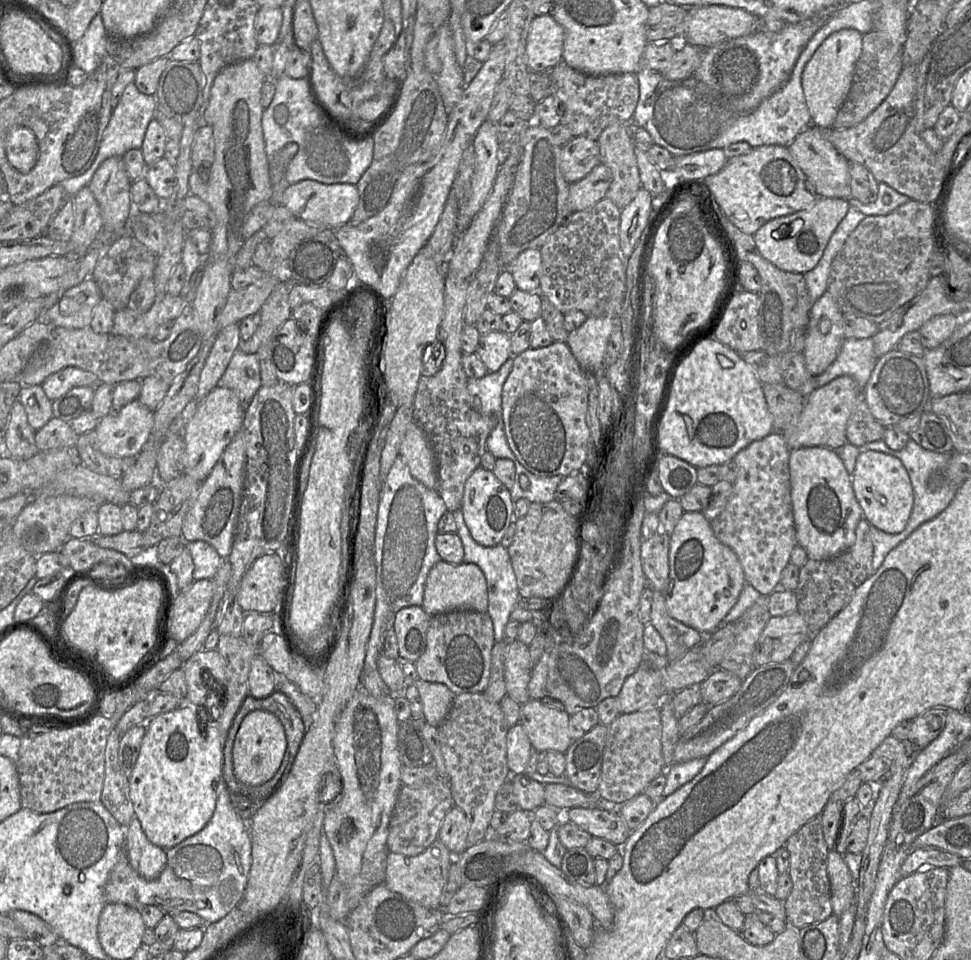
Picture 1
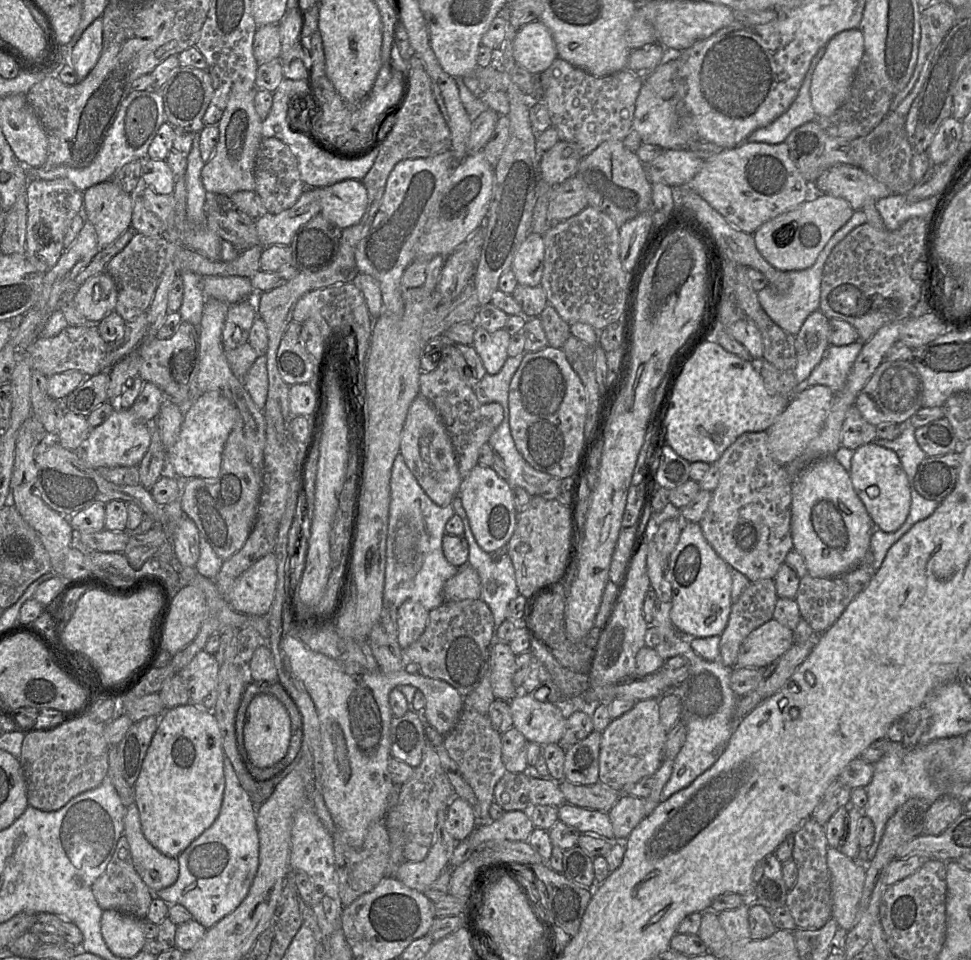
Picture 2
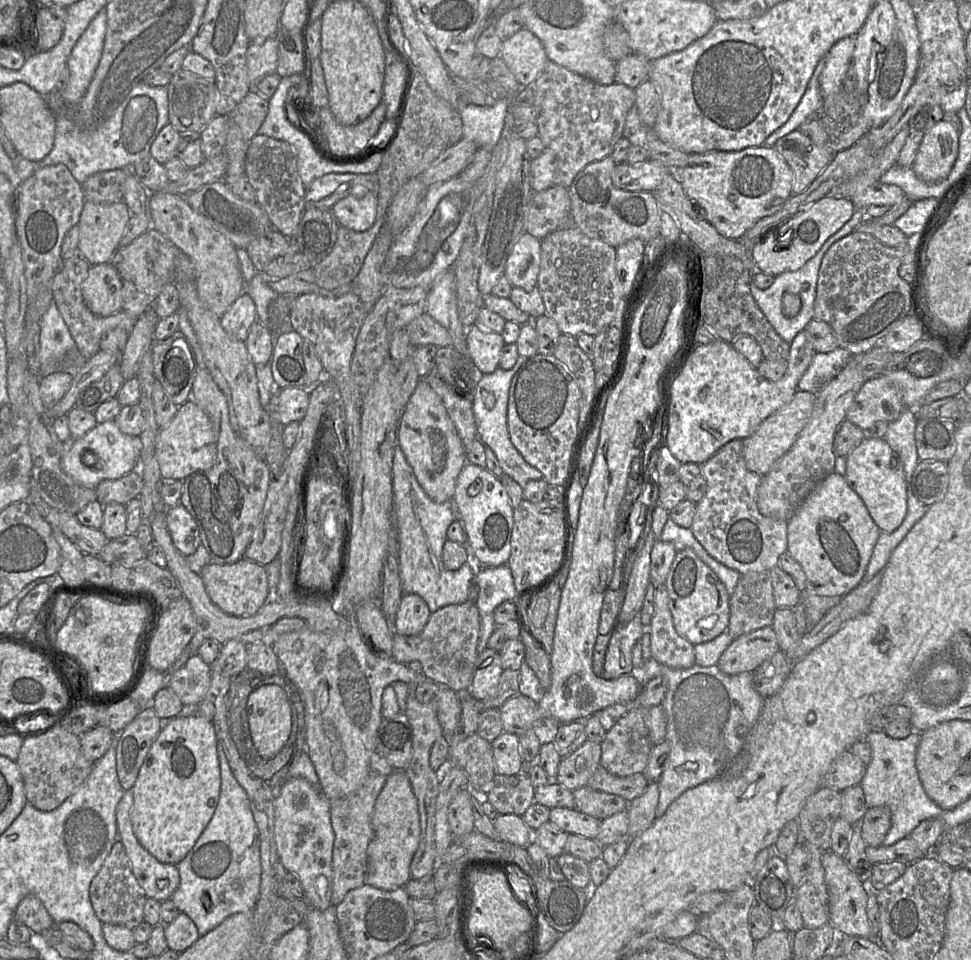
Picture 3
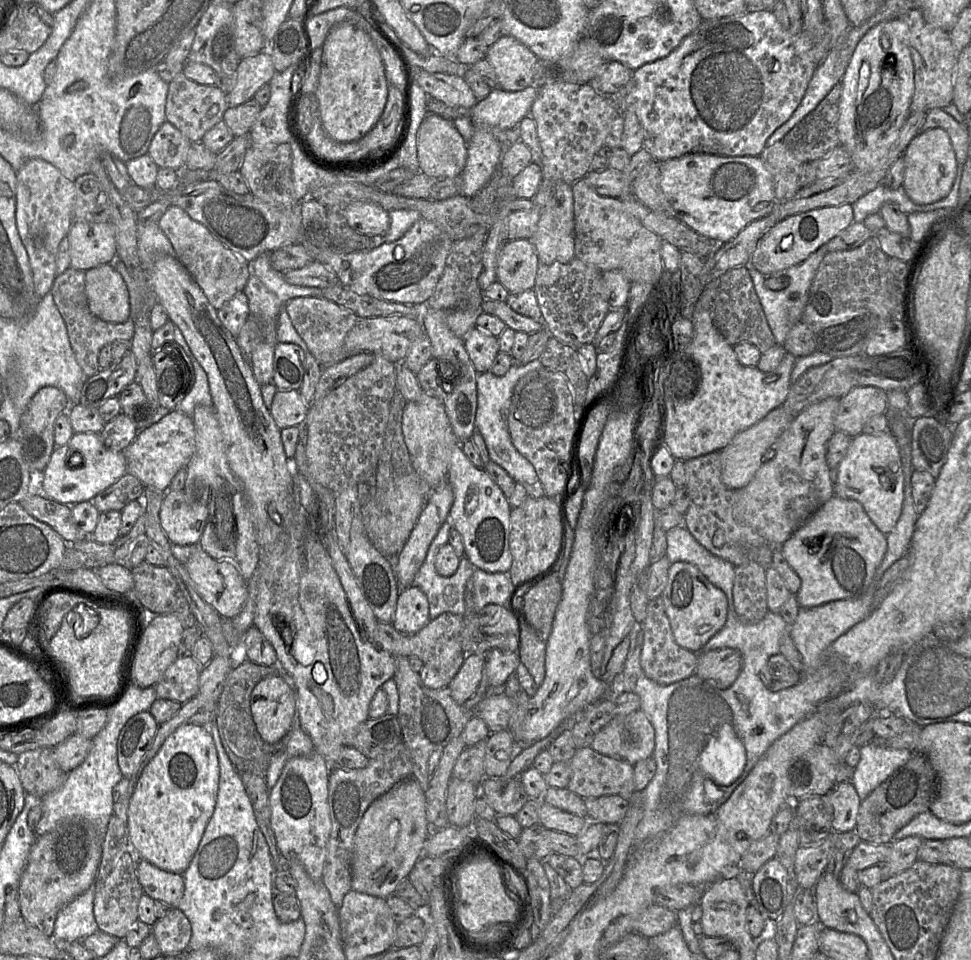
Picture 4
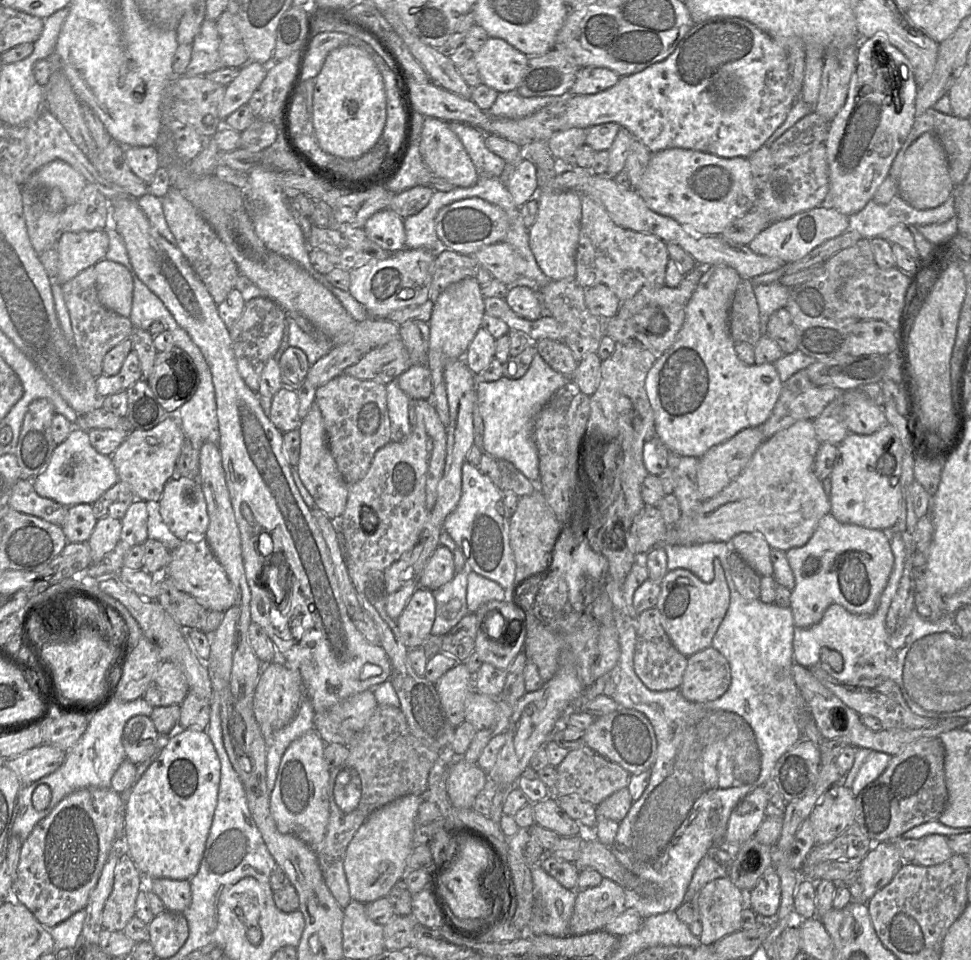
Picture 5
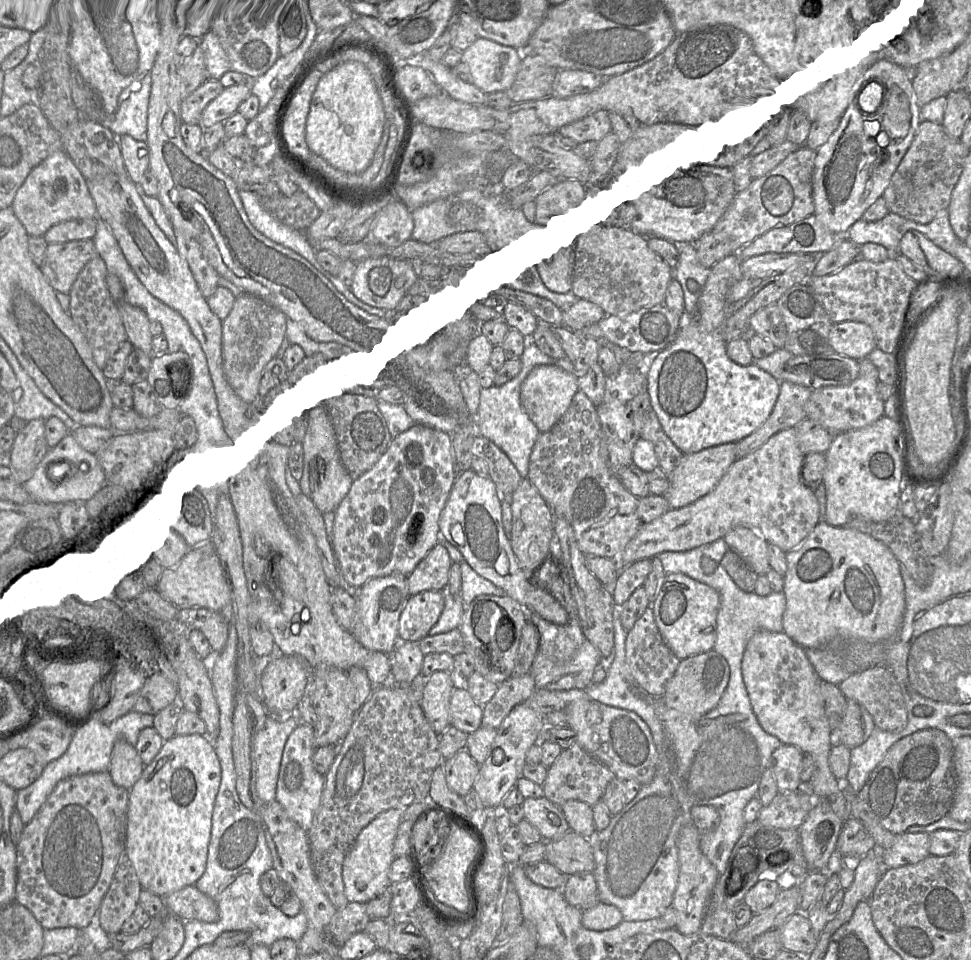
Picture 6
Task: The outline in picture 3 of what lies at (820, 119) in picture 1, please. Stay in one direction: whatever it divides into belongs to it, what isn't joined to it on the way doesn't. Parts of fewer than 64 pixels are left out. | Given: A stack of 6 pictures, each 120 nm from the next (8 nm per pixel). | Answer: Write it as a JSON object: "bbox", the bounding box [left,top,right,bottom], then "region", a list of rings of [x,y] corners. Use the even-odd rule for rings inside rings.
{"bbox":[819,37,855,99],"region":[[[855,37],[837,41],[825,55],[825,66],[819,77],[820,93],[823,99],[835,94],[849,68],[855,50]]]}

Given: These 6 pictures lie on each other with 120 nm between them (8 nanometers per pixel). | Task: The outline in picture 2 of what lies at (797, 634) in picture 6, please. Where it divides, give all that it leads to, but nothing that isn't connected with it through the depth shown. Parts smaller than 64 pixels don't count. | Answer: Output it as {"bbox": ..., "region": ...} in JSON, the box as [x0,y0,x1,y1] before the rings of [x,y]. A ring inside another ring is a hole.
{"bbox":[790,455,876,578],"region":[[[834,455],[813,461],[793,481],[790,527],[793,549],[804,558],[807,573],[818,578],[845,573],[859,564],[876,528],[854,490],[850,473]]]}

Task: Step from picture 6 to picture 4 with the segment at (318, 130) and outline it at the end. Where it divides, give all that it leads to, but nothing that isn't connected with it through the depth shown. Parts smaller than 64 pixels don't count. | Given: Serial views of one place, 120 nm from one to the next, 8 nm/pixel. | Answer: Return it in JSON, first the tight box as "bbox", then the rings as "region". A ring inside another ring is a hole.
{"bbox":[315,24,388,142],"region":[[[351,24],[332,28],[322,48],[315,95],[323,129],[337,142],[358,140],[377,123],[387,101],[388,84],[380,53],[368,33]]]}

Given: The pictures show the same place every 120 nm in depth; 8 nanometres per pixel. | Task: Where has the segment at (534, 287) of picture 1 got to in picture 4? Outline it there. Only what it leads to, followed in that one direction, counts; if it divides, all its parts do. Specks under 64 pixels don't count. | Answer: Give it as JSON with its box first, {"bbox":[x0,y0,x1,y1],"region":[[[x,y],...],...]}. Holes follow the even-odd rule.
{"bbox":[497,239,538,292],"region":[[[529,239],[508,240],[497,256],[497,281],[509,292],[533,289],[538,266],[538,255]]]}

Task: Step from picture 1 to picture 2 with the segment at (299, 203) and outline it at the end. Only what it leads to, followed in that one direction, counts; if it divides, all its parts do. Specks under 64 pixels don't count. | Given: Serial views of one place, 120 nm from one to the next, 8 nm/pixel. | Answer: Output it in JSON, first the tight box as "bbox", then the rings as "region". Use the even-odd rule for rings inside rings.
{"bbox":[318,180,368,229],"region":[[[343,180],[318,189],[320,215],[341,229],[358,224],[368,204],[367,190],[362,181]]]}

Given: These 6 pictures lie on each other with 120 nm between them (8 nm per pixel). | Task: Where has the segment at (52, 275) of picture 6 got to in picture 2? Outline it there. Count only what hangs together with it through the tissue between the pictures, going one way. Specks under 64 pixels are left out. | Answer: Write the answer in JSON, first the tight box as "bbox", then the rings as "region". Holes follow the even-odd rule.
{"bbox":[83,179,135,249],"region":[[[112,179],[96,184],[83,193],[83,214],[92,223],[99,249],[113,243],[131,228],[135,194],[130,194]]]}

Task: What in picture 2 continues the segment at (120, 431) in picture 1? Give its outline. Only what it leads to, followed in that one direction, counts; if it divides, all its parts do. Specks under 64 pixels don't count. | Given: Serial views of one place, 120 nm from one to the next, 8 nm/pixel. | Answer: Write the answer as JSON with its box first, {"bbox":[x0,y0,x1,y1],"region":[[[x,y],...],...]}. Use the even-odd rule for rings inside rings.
{"bbox":[79,409,152,467],"region":[[[115,409],[110,417],[97,427],[91,429],[79,451],[81,459],[87,466],[130,467],[138,466],[149,449],[152,440],[150,423],[139,419],[131,409]]]}

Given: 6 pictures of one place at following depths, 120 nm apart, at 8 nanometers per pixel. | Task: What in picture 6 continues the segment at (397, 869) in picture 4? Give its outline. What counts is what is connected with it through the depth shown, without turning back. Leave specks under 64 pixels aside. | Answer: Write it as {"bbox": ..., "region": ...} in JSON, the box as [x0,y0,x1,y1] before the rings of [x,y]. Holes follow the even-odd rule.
{"bbox":[343,808,404,903],"region":[[[392,808],[379,814],[360,832],[351,849],[348,851],[343,862],[344,893],[348,902],[367,903],[381,894],[391,884],[389,870],[395,859],[393,846],[404,810],[401,808]]]}

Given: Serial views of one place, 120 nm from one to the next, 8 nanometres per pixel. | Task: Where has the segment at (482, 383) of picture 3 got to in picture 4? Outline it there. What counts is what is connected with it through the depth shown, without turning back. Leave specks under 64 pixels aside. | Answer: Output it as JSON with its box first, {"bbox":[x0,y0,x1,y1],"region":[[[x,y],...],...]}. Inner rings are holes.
{"bbox":[476,359,542,483],"region":[[[535,359],[527,364],[513,363],[503,376],[495,376],[490,371],[477,376],[476,431],[483,436],[490,459],[501,466],[518,483],[535,483],[538,481],[538,476],[531,462],[515,448],[511,441],[508,430],[509,407],[518,380],[527,373],[542,367],[540,360]]]}

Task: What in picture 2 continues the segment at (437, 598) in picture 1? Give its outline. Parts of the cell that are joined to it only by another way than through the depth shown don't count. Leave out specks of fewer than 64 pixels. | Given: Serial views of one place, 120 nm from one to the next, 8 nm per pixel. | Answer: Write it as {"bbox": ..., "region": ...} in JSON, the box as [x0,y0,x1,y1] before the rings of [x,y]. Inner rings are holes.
{"bbox":[443,563,481,601],"region":[[[467,563],[446,581],[443,596],[445,601],[480,599],[481,590],[481,581],[477,571]]]}

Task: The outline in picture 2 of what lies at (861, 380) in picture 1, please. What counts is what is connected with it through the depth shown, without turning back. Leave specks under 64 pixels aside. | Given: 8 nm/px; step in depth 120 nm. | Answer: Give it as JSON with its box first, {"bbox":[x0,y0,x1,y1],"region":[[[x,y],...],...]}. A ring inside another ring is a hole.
{"bbox":[799,341,863,394],"region":[[[856,341],[843,346],[830,345],[824,351],[822,359],[812,370],[809,377],[799,384],[801,387],[825,385],[833,394],[841,390],[863,344],[861,341]]]}

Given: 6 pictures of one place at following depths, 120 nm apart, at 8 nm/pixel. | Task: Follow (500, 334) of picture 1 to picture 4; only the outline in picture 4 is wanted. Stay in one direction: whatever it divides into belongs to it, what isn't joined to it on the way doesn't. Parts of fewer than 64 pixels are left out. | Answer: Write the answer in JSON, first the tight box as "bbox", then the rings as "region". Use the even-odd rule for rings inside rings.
{"bbox":[464,326,499,374],"region":[[[477,326],[465,336],[464,346],[478,374],[489,371],[499,352],[498,337]]]}

